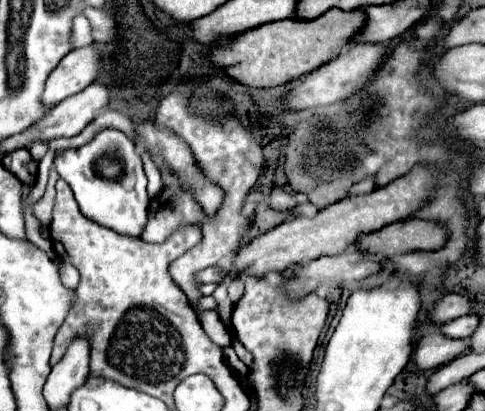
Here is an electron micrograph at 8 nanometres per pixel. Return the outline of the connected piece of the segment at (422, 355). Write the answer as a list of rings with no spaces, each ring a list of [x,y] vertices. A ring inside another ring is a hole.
[[[430,333],[416,341],[414,351],[412,351],[412,361],[422,371],[436,369],[436,367],[456,359],[466,349],[466,345],[468,345],[468,341],[448,339],[442,333]]]

